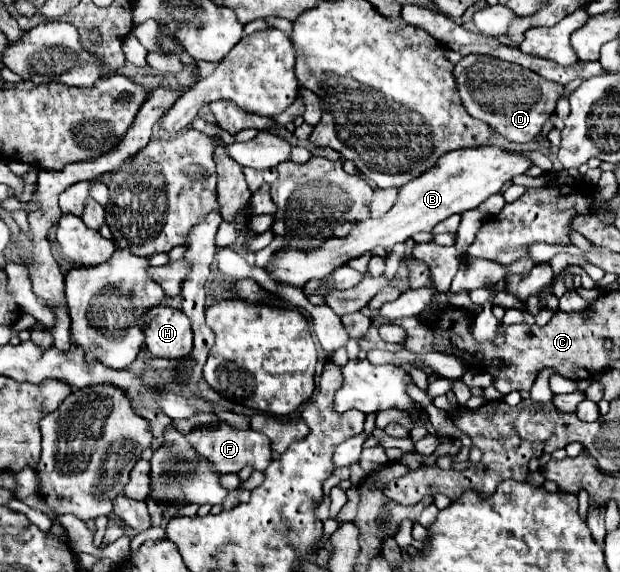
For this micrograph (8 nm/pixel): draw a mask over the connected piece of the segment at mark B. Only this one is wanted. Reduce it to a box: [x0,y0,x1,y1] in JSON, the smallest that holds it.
[267,145,531,287]

